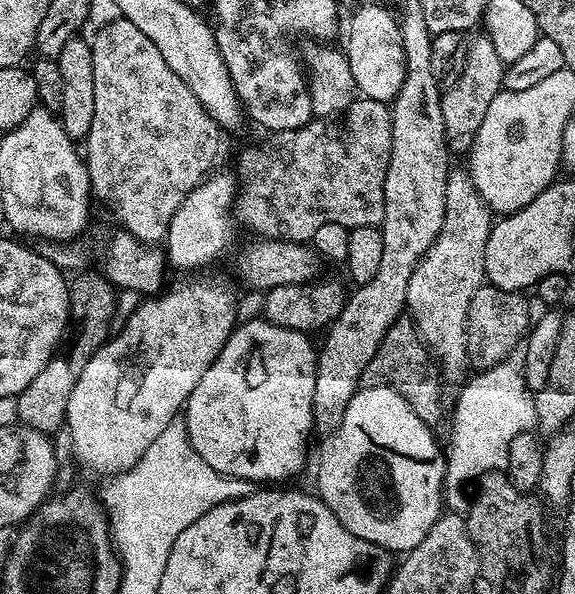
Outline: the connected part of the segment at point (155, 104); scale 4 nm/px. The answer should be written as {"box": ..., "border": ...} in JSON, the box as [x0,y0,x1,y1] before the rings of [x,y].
{"box":[85,16,221,244],"border":[[[119,16],[116,19],[116,22],[101,27],[96,32],[95,38],[90,39],[93,52],[93,128],[89,128],[85,139],[85,145],[87,145],[85,161],[91,181],[91,193],[98,201],[100,198],[115,213],[116,220],[123,225],[120,227],[126,233],[131,234],[140,244],[159,244],[167,237],[167,225],[173,212],[177,212],[177,208],[181,208],[185,196],[189,196],[189,192],[193,192],[193,188],[197,188],[199,183],[212,173],[211,165],[214,164],[215,157],[219,154],[221,127],[213,120],[213,116],[209,116],[209,112],[201,104],[201,100],[197,100],[197,96],[193,96],[193,92],[189,92],[189,84],[185,84],[185,80],[181,80],[181,76],[177,76],[177,72],[173,72],[173,68],[169,68],[169,64],[165,64],[165,59],[162,58],[161,52],[157,52],[153,40],[149,40],[149,36],[145,36],[145,32],[140,32],[128,18]]]}

